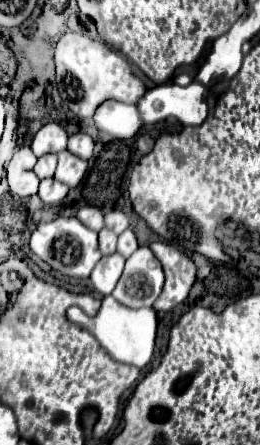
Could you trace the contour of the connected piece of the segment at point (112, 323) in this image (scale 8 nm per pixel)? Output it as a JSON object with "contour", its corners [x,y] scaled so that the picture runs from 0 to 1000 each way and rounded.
{"contour":[[[404,665],[388,697],[373,710],[342,715],[327,710],[304,692],[273,692],[258,701],[288,724],[319,728],[327,737],[342,737],[358,746],[358,755],[396,773],[396,782],[458,813],[481,818],[512,818],[527,827],[550,827],[596,787],[596,755],[604,755],[604,706],[588,692],[488,692],[473,683],[458,683],[450,674],[435,674],[435,665]]]}

